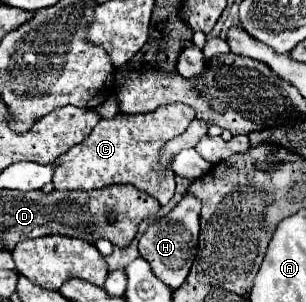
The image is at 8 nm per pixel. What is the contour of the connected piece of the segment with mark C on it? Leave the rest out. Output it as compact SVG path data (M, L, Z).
M168 104L160 106L150 114L116 114L114 118L106 120L102 118L96 128L80 142L76 144L68 154L62 156L62 166L54 172L54 188L56 190L94 190L104 188L110 184L132 184L140 192L150 194L158 204L168 204L174 196L174 174L168 168L166 176L160 176L158 166L158 150L164 142L170 138L182 134L188 124L194 120L194 110L184 104Z

